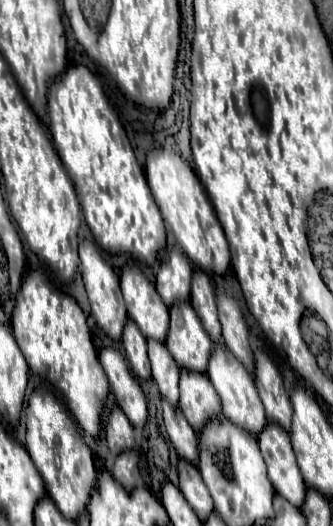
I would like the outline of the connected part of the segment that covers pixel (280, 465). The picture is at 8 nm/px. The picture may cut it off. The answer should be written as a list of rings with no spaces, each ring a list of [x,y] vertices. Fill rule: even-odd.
[[[268,423],[262,435],[258,435],[258,443],[268,469],[268,479],[272,481],[276,493],[282,495],[296,509],[300,509],[304,503],[306,485],[302,483],[288,433],[282,431],[282,427],[274,427],[274,423]]]

